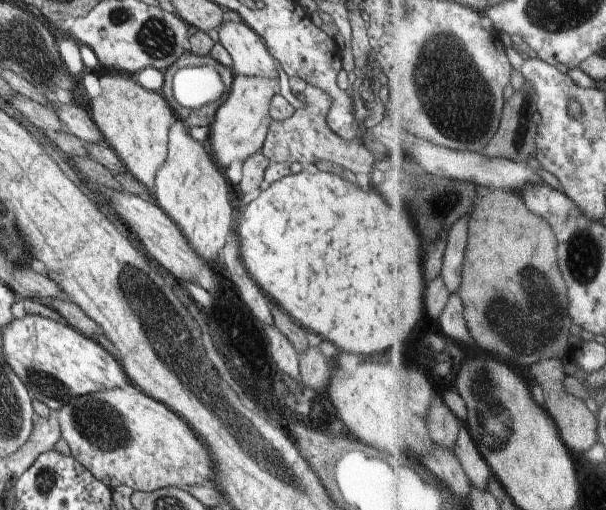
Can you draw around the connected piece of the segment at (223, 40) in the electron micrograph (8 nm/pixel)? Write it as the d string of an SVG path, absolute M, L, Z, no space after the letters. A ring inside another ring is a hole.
M226 19L219 25L218 33L220 45L231 57L230 69L234 76L279 79L274 58L264 40L245 23L232 23Z

